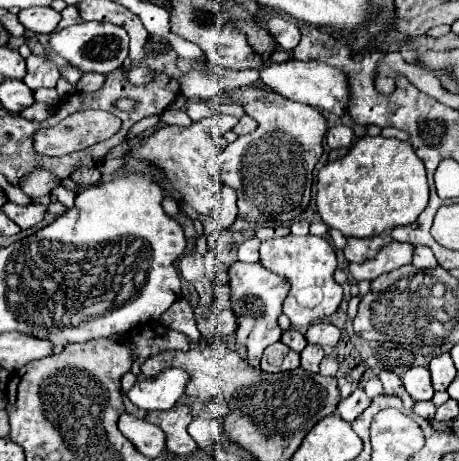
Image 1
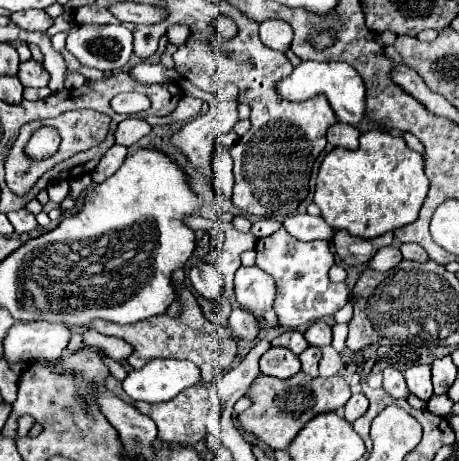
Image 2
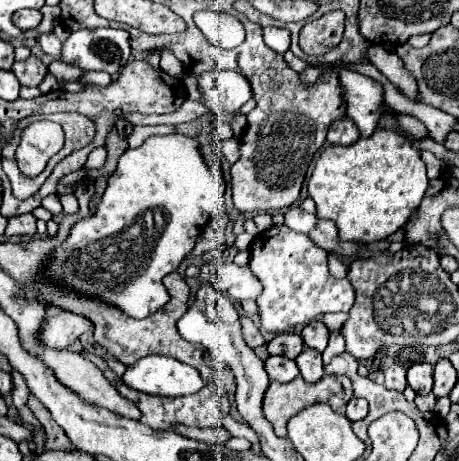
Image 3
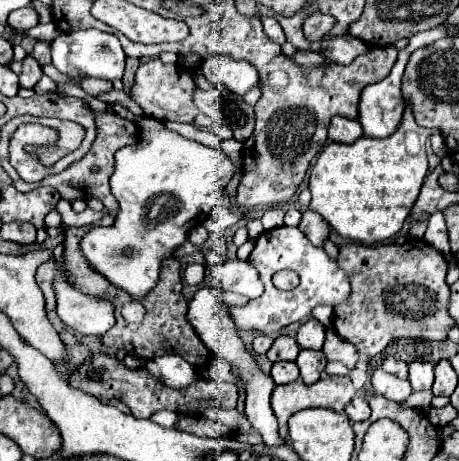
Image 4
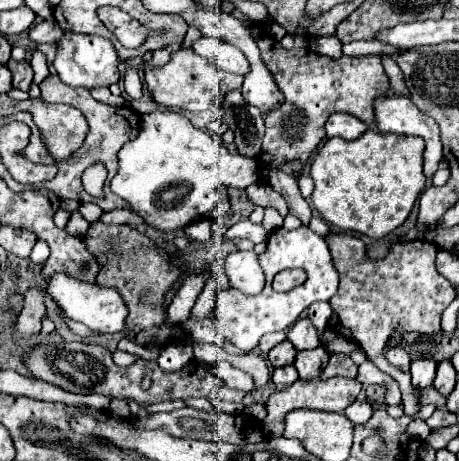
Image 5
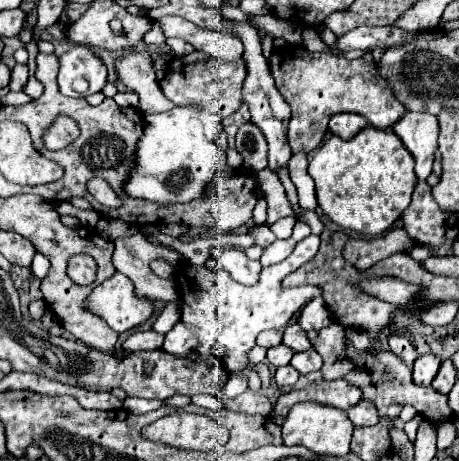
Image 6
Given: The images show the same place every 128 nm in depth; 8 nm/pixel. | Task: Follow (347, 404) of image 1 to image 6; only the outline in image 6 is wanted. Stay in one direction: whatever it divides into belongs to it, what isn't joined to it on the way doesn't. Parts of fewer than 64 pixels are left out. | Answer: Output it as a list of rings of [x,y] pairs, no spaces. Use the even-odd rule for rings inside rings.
[[[360,400],[352,410],[348,410],[348,418],[354,426],[374,426],[380,422],[380,414],[376,406],[368,400]]]

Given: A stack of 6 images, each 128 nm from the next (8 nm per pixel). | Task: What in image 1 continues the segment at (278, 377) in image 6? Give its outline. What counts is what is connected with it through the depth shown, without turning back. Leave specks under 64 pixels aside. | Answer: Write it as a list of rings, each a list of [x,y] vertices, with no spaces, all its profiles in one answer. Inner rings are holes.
[[[276,342],[270,348],[266,348],[260,360],[260,368],[264,372],[284,372],[284,370],[294,370],[298,366],[300,366],[300,354],[282,342]]]

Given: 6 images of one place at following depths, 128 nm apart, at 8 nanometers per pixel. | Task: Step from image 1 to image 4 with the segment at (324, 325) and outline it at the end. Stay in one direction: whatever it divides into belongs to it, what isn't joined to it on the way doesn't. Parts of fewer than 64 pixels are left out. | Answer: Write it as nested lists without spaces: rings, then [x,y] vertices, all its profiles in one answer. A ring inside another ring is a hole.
[[[310,318],[308,322],[304,322],[296,336],[300,348],[310,348],[310,350],[322,350],[324,338],[326,338],[326,328],[316,318]]]

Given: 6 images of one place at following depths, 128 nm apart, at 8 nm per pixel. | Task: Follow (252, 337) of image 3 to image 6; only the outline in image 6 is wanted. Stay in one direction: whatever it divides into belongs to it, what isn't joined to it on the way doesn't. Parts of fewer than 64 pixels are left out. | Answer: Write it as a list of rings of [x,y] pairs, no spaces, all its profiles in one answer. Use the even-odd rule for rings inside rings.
[[[264,330],[258,334],[256,344],[269,349],[273,346],[278,346],[282,342],[282,332],[280,330]]]

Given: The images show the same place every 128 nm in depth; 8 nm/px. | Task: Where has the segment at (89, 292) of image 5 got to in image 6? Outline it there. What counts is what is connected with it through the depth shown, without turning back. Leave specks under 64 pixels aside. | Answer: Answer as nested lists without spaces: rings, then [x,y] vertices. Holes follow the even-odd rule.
[[[118,272],[96,286],[84,304],[86,310],[100,316],[118,334],[142,324],[152,314],[152,302],[138,300],[132,282]]]

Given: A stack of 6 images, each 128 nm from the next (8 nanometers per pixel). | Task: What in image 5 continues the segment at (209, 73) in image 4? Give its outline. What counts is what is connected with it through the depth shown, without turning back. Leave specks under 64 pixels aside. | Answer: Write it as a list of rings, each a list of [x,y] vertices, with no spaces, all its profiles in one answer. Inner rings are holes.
[[[200,38],[198,42],[192,44],[192,50],[224,72],[240,74],[240,76],[246,76],[250,72],[250,64],[246,56],[238,48],[218,38]]]

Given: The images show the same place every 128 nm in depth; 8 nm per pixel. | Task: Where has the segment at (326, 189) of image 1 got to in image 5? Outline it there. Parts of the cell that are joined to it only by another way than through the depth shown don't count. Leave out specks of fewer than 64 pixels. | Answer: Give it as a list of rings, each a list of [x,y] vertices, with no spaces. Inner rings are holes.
[[[380,54],[382,58],[382,64],[384,66],[384,70],[389,77],[390,80],[390,92],[392,95],[396,95],[396,93],[400,93],[402,96],[408,96],[409,91],[405,85],[405,81],[403,78],[403,74],[398,67],[397,63],[386,54]],[[332,114],[326,122],[326,134],[328,134],[328,140],[318,150],[318,154],[312,162],[312,172],[310,172],[312,180],[314,180],[314,192],[310,196],[314,208],[320,212],[320,216],[328,224],[332,224],[338,230],[364,234],[372,240],[386,238],[398,226],[404,224],[410,210],[414,208],[416,198],[424,190],[424,182],[426,182],[424,170],[422,170],[424,140],[418,136],[396,136],[396,134],[382,136],[376,130],[368,130],[368,126],[362,120],[358,120],[356,116],[350,116],[350,114]]]

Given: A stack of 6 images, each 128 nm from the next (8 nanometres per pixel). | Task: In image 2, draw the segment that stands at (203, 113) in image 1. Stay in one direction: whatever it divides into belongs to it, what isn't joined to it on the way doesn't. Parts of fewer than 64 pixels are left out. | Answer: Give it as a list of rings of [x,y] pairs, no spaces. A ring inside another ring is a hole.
[[[184,96],[180,100],[180,104],[176,106],[176,110],[168,116],[168,118],[146,118],[152,126],[162,126],[164,122],[186,122],[186,120],[192,120],[200,114],[200,108],[202,108],[202,100],[200,98],[194,98],[194,96]]]

